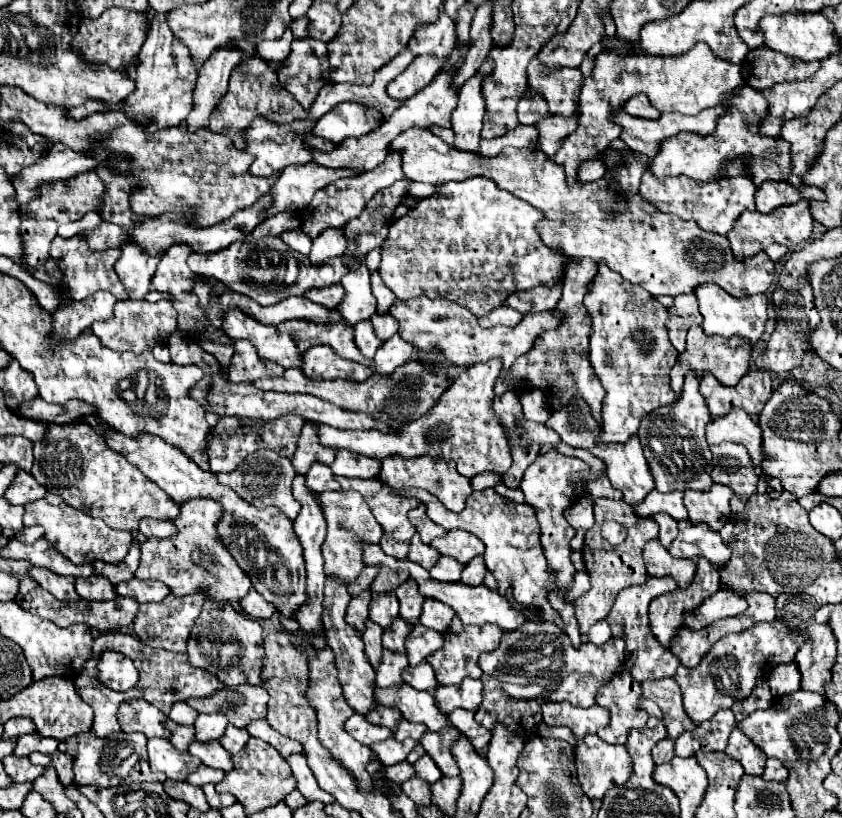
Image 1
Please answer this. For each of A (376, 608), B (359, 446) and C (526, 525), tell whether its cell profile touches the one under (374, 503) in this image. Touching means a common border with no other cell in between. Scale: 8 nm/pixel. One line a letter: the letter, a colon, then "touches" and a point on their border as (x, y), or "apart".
A: apart
B: apart
C: touches (407, 496)

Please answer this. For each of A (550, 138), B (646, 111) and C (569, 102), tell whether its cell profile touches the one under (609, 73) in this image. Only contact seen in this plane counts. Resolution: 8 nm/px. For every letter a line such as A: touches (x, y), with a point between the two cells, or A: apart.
A: touches (572, 132)
B: touches (647, 98)
C: touches (579, 93)

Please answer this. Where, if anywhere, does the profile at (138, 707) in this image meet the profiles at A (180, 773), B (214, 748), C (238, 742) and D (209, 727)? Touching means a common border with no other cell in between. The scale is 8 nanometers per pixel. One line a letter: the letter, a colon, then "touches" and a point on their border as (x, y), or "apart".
A: touches (158, 737)
B: apart
C: apart
D: apart

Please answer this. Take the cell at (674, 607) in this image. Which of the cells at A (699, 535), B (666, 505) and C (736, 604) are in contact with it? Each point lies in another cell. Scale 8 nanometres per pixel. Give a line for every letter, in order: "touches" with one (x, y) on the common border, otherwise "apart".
A: touches (709, 563)
B: apart
C: touches (698, 606)

